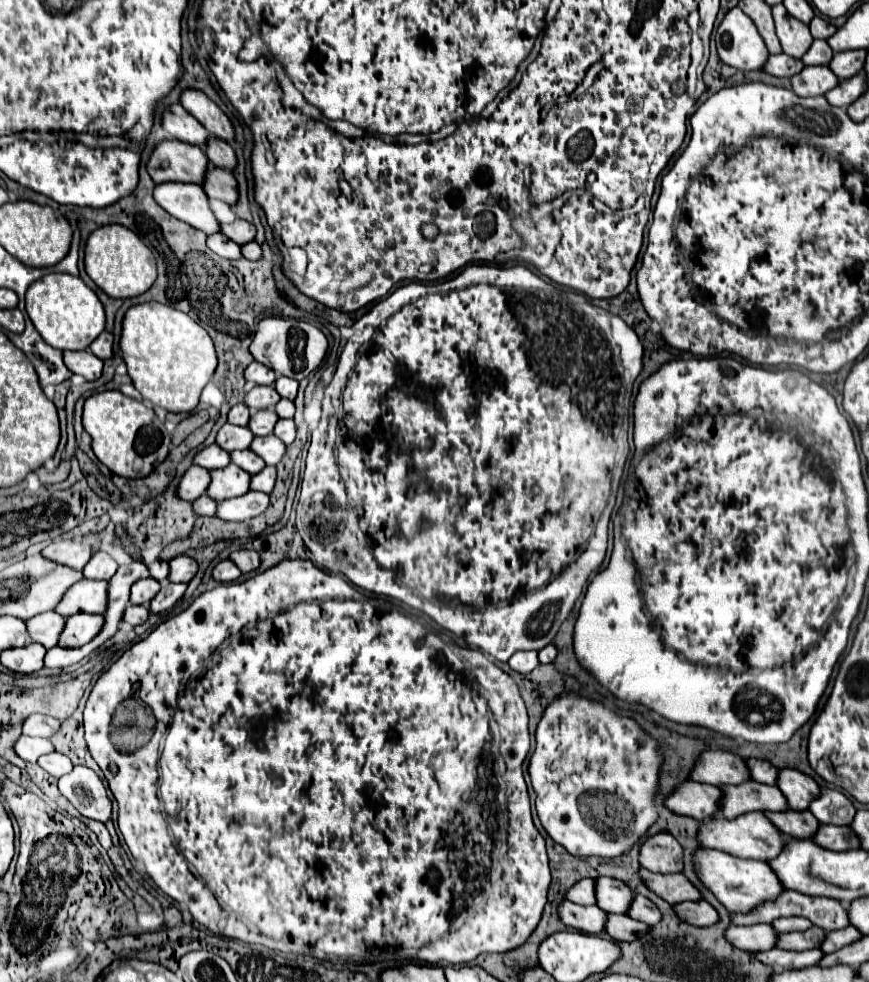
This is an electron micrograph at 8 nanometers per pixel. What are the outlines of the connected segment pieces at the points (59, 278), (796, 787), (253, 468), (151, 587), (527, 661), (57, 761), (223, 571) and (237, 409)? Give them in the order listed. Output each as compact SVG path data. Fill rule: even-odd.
M51 273L27 289L27 315L45 343L51 343L55 349L87 349L89 343L105 329L105 311L95 295L79 277Z
M779 769L777 787L785 795L789 809L803 811L819 795L819 785L797 769Z
M245 449L245 451L233 451L231 453L231 463L239 465L249 475L255 475L255 473L263 471L263 467L265 467L265 461L259 455L255 455L253 451L249 451L249 449Z
M153 577L147 579L139 579L135 581L135 585L131 587L131 605L143 605L149 603L157 593L159 593L159 581L155 581Z
M535 651L515 653L515 657L511 657L511 661L509 661L509 667L517 673L531 673L537 665L539 665L539 659L537 659Z
M57 751L39 757L37 763L39 763L47 773L51 773L53 777L61 777L61 775L65 775L65 773L69 773L69 771L73 769L73 763L71 763L65 755L61 755L61 753L57 753Z
M229 559L219 561L215 565L215 569L213 569L213 579L219 581L219 583L231 583L231 581L235 581L239 577L241 577L241 571L235 565L231 565Z
M237 403L235 407L231 407L229 415L227 415L227 423L231 425L247 425L249 421L249 409L243 405L243 403Z

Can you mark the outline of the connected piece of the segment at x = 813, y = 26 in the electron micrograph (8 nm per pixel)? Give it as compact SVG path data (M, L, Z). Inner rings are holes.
M813 17L811 23L809 23L809 29L811 29L811 35L815 39L829 39L837 31L837 27L833 23L829 23L821 17Z

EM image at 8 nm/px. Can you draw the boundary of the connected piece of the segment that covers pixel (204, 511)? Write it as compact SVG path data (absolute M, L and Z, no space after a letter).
M201 495L201 497L197 497L193 503L193 509L195 509L195 515L199 515L199 517L203 517L203 515L215 515L215 511L217 511L217 503L213 501L213 499L209 499L207 495Z

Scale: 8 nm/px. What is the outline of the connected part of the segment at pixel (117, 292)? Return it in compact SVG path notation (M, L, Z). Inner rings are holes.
M103 225L89 235L85 243L85 271L99 289L115 299L127 299L145 293L157 277L151 249L123 225Z

